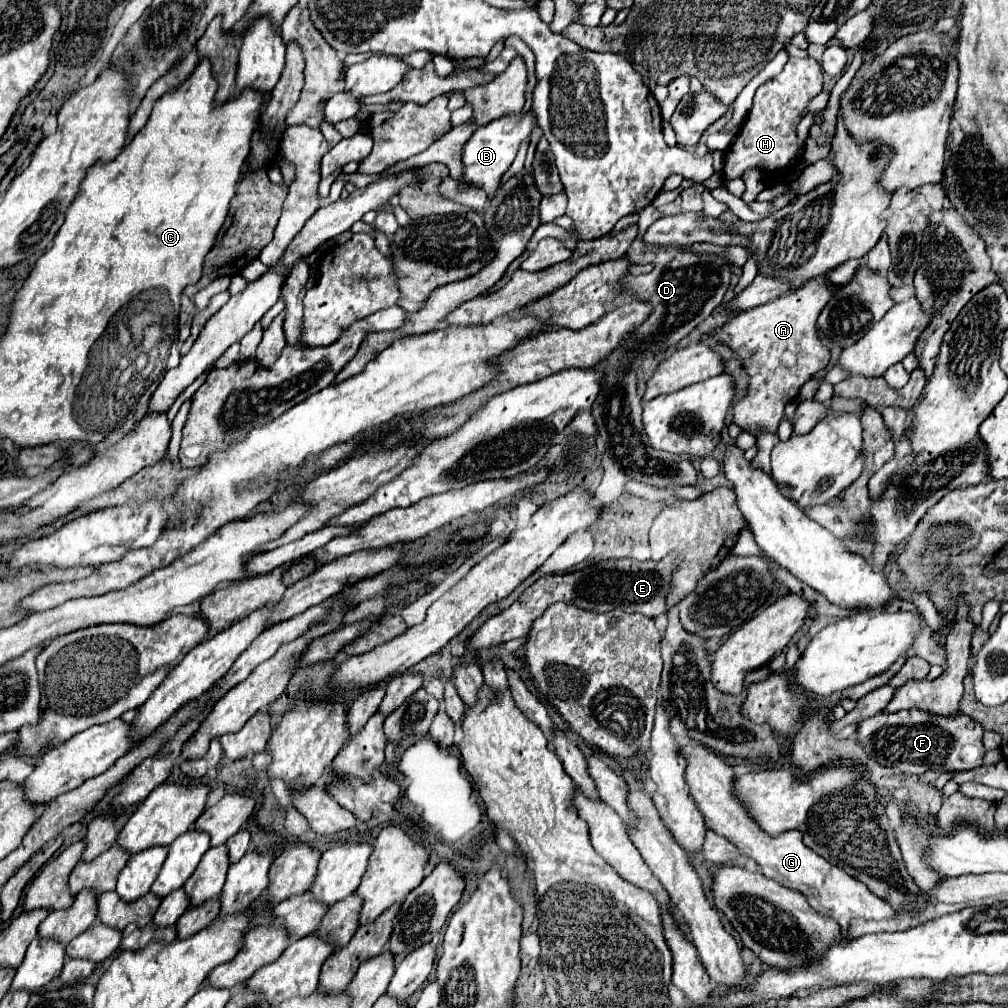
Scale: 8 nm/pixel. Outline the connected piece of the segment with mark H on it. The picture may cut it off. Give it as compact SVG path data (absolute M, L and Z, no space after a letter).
M791 57L783 71L763 83L757 93L753 107L741 125L737 139L733 141L731 149L725 155L725 169L723 177L735 179L741 177L747 169L763 165L765 173L785 171L789 165L797 165L801 159L801 149L797 147L797 123L801 111L807 103L821 93L821 65L815 59L797 59Z

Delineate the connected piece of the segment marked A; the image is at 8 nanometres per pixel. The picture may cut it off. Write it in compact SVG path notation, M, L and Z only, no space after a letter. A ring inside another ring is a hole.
M811 279L801 289L789 291L761 307L739 313L703 339L705 343L715 339L717 343L727 345L739 357L743 369L749 375L747 395L733 405L733 421L739 427L751 431L753 435L757 429L777 431L785 405L799 395L799 389L815 373L827 367L831 353L823 343L819 347L815 323L831 295L833 291L823 279Z

